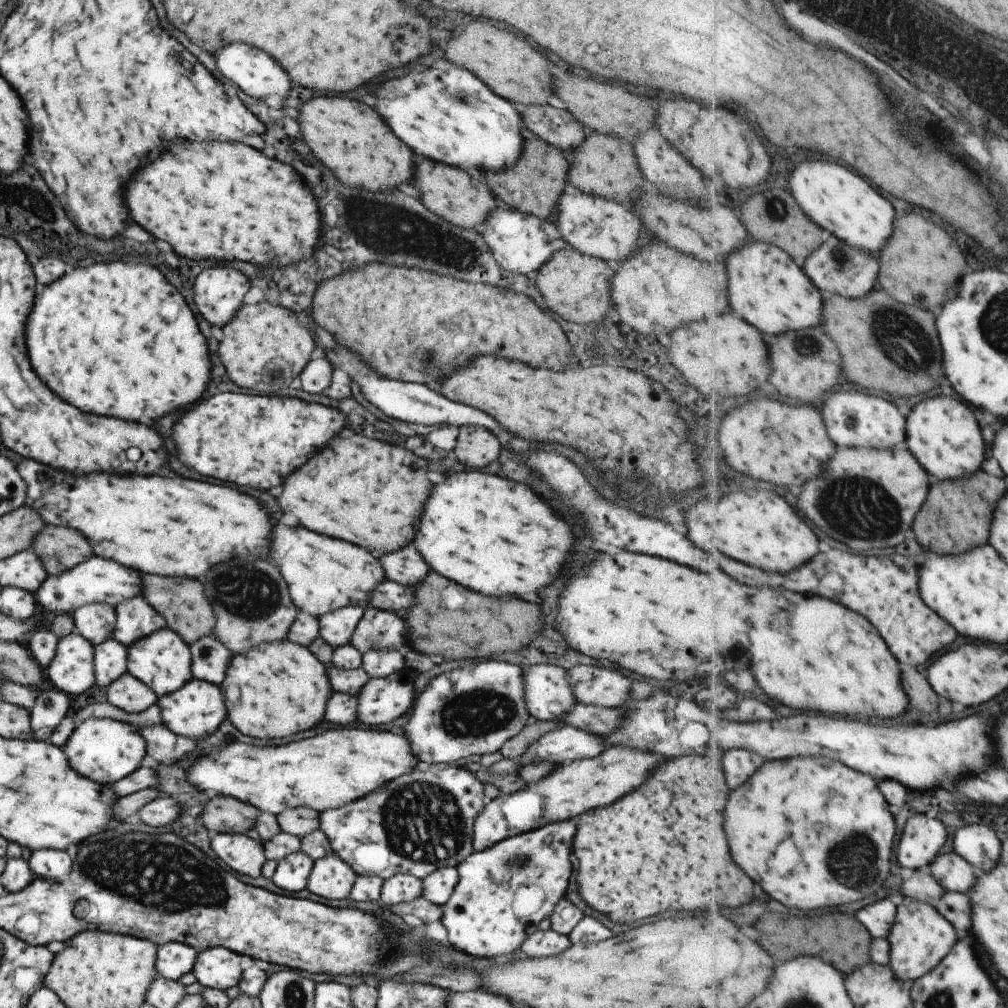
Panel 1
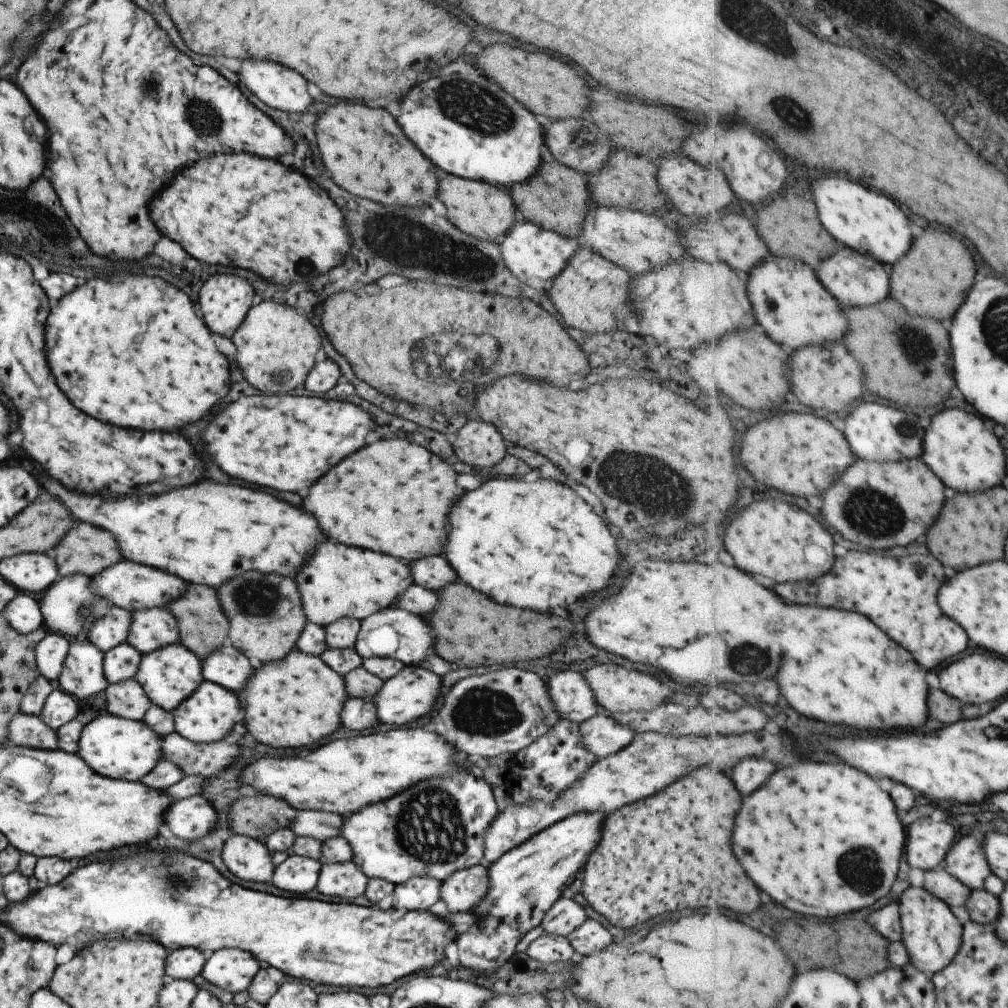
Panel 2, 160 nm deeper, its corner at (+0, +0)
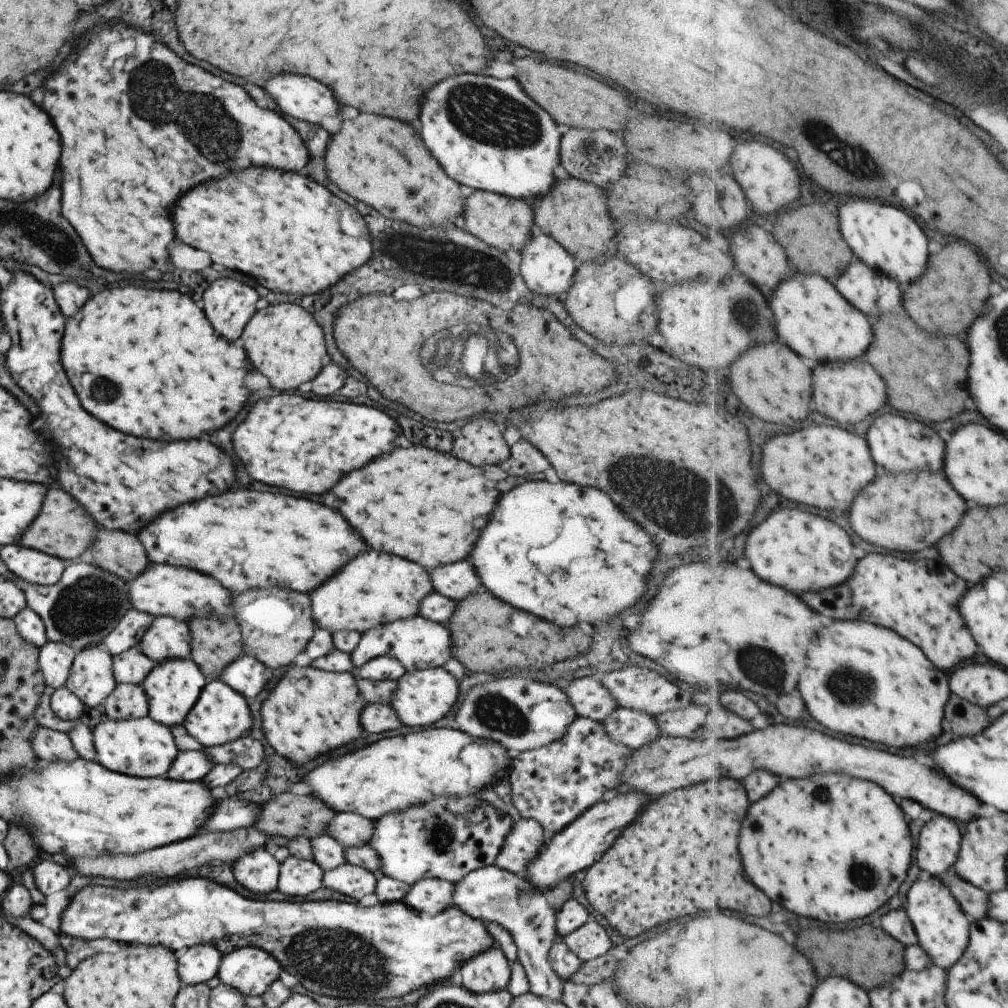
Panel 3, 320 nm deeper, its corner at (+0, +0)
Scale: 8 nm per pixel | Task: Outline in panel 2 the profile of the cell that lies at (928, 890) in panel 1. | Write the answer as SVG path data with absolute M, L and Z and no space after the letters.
M937 868L933 872L926 871L923 887L953 908L965 907L973 892L963 881L952 875L947 868L945 870Z

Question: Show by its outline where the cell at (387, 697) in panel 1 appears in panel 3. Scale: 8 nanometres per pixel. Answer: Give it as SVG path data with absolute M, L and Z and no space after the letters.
M441 667L416 671L405 671L398 678L398 687L390 698L389 706L394 710L397 718L405 726L427 726L435 720L449 713L453 704L457 702L457 695L461 692L456 681L457 676L449 674Z

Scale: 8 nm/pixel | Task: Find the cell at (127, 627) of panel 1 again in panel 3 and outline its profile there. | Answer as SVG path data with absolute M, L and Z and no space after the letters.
M153 617L137 648L154 663L171 659L191 661L188 624L171 617Z

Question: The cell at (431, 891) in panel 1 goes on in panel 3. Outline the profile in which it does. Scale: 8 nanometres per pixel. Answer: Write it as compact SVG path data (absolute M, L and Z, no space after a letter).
M494 864L481 867L466 874L459 882L456 882L453 889L452 904L462 913L474 918L475 920L499 924L510 934L514 945L516 946L516 960L521 964L528 980L529 993L548 998L551 1001L561 1001L562 981L551 968L547 958L550 946L557 938L554 929L554 910L552 906L545 901L543 893L534 889L523 876L507 872L497 868Z

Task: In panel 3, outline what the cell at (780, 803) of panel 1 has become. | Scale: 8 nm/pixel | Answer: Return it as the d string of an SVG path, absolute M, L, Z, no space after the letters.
M817 774L805 780L785 780L767 798L763 798L761 802L749 808L749 818L745 820L745 826L741 830L741 856L745 858L745 870L749 878L753 878L753 882L757 882L757 886L761 886L761 890L765 890L769 898L773 898L775 902L783 904L785 908L789 908L791 912L799 916L815 918L815 922L819 920L821 922L849 922L857 918L867 918L873 912L877 912L895 894L899 894L899 888L905 882L907 870L911 868L911 862L913 862L913 848L915 846L913 846L909 822L905 818L903 808L895 802L895 798L889 796L879 784L873 784L869 780L857 780L851 776L845 778L845 774Z

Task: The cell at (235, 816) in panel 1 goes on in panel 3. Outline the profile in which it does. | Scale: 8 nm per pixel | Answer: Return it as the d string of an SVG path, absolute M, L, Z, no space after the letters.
M286 791L259 804L260 813L254 823L257 830L269 833L271 836L285 836L285 838L305 837L311 840L326 834L327 825L337 814L330 806L311 794L294 794Z

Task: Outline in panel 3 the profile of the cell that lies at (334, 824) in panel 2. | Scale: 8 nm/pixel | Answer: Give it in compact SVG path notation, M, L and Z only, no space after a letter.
M337 813L327 825L326 834L345 847L368 844L374 831L374 822L357 813Z

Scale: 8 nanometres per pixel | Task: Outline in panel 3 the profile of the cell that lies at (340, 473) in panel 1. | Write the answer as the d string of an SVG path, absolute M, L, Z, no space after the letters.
M411 446L405 450L395 448L387 458L377 462L373 460L361 470L343 476L331 492L337 498L333 508L343 514L349 526L357 530L373 550L397 554L405 560L417 562L429 572L437 566L467 558L481 526L485 526L485 518L493 512L493 502L499 498L495 482L487 480L481 468L475 468L475 465L471 466L451 454L441 454L423 446Z

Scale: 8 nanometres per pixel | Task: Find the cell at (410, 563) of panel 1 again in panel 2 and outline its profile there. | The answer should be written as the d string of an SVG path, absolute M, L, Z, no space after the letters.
M441 556L421 558L417 562L411 562L409 566L413 584L435 592L437 588L443 588L457 580L457 574L453 574L449 564Z

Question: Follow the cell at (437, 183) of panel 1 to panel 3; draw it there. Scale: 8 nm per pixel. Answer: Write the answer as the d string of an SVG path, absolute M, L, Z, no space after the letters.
M465 189L465 191L467 192L466 207L464 216L461 218L463 224L460 227L490 247L503 252L508 249L521 252L532 234L534 225L532 208L521 199L509 198L487 191L469 189Z

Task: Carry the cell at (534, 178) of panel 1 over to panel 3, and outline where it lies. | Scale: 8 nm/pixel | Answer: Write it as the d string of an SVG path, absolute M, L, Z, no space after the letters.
M569 177L569 180L565 182L557 182L555 186L552 186L550 191L545 195L533 198L533 206L531 206L533 212L533 222L539 226L538 229L547 236L551 237L559 246L562 246L570 255L577 257L578 262L586 262L604 259L603 246L611 246L607 244L611 238L617 238L617 226L613 221L613 218L608 213L607 194L599 187Z

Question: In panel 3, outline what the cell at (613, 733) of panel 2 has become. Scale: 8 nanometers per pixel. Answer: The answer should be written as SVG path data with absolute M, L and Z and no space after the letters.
M619 707L600 722L612 741L632 751L657 740L660 734L652 715L638 710Z

